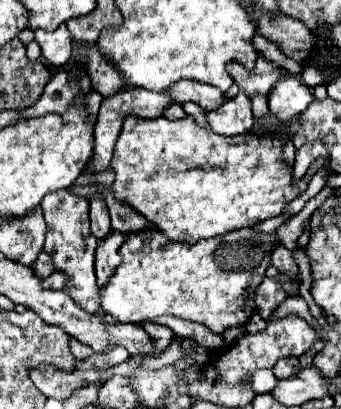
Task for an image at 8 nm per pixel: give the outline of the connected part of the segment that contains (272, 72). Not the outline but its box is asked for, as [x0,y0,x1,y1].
[227,56,281,118]

